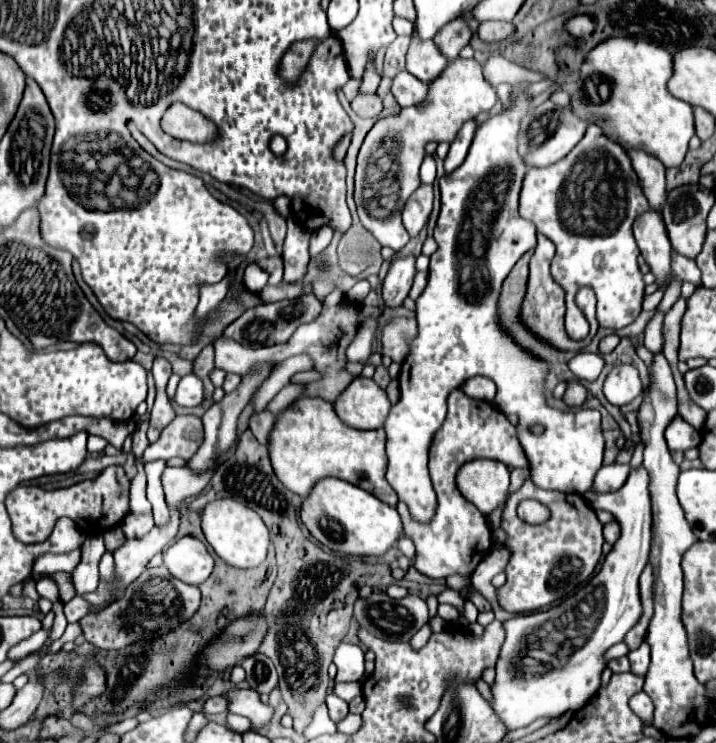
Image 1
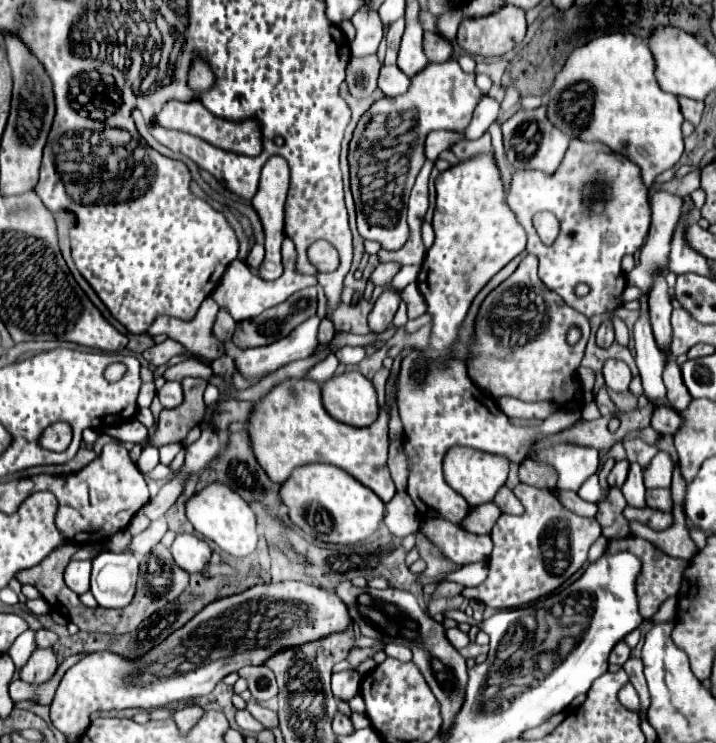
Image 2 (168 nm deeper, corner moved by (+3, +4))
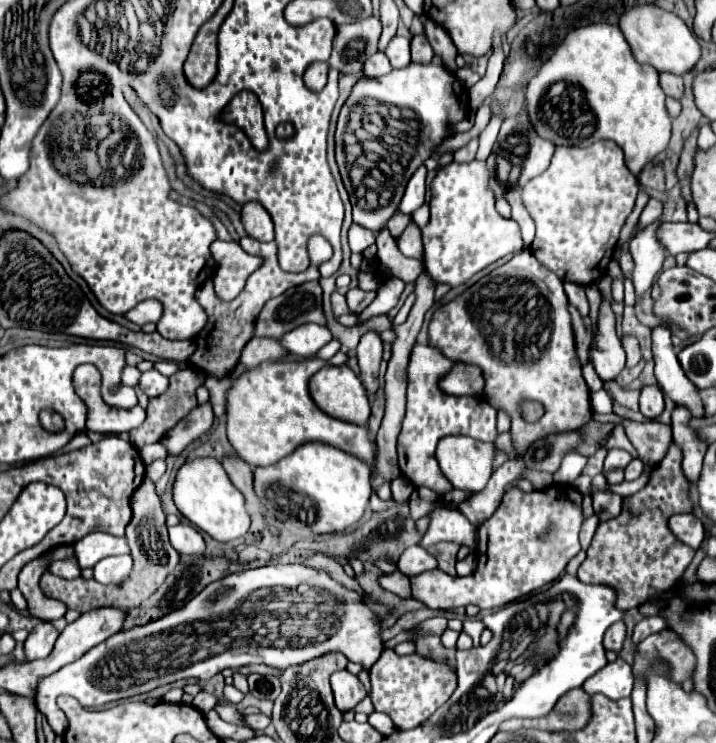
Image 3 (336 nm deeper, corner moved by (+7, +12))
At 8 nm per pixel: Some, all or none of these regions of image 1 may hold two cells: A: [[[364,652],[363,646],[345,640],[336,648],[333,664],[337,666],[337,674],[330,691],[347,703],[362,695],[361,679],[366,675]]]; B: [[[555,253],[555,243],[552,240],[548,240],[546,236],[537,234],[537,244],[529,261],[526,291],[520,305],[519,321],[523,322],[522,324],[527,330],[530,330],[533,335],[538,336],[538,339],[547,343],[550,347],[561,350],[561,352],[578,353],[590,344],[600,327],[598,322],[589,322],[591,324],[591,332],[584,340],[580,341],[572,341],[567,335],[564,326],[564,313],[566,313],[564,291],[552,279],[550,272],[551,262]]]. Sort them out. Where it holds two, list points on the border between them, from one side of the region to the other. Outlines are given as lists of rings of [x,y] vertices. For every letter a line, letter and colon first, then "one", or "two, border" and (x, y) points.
A: two, border (333, 683), (345, 681), (358, 681), (360, 683)
B: one

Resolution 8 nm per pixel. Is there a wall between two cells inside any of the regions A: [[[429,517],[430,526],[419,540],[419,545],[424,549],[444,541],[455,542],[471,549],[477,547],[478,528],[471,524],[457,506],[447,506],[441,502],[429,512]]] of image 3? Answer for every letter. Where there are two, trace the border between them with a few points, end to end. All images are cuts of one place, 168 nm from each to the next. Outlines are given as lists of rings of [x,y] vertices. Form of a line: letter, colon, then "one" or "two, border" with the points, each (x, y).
A: one

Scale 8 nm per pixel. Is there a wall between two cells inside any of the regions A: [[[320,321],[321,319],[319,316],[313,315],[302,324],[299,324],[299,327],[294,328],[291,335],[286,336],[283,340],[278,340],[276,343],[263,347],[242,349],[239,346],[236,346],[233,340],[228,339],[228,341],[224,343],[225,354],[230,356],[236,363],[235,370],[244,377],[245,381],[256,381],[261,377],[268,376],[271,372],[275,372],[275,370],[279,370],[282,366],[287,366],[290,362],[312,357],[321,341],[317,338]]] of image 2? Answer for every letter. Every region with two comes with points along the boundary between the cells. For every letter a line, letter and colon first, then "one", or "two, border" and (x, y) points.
A: one

